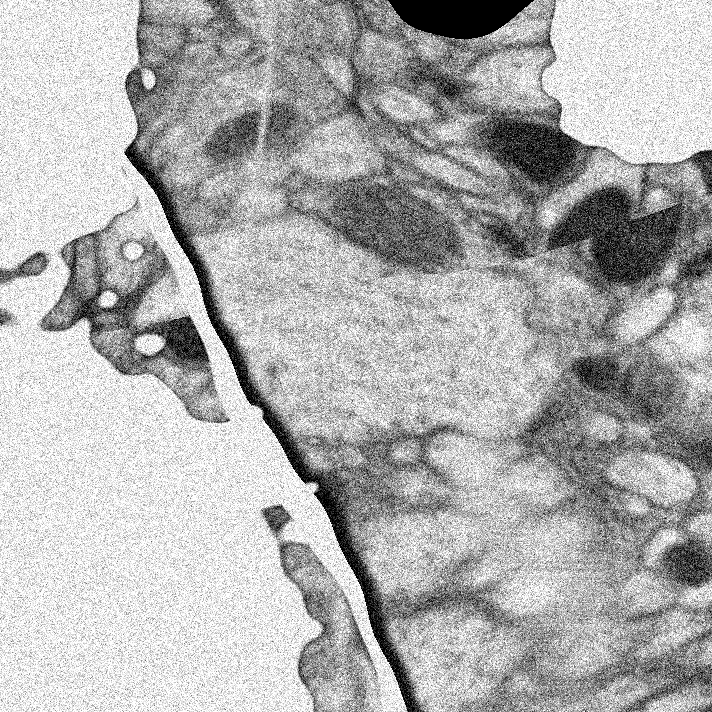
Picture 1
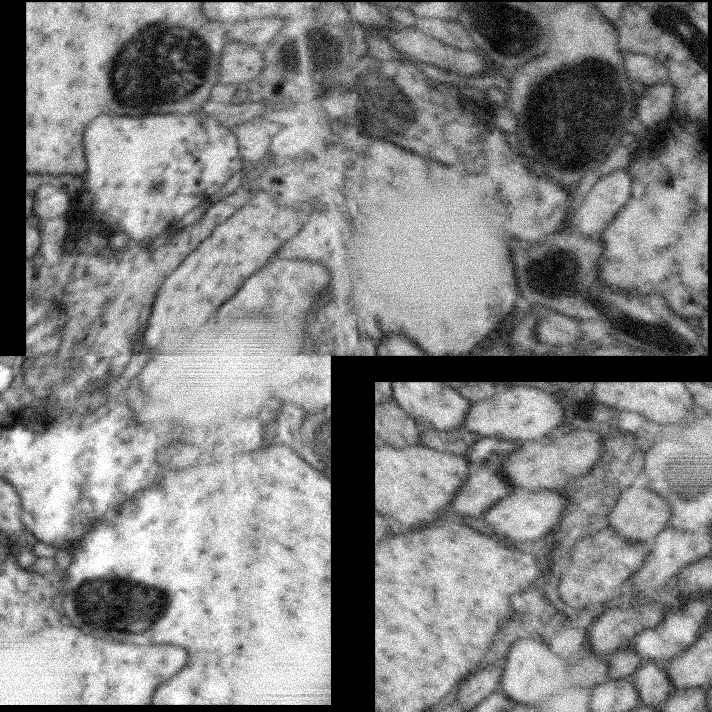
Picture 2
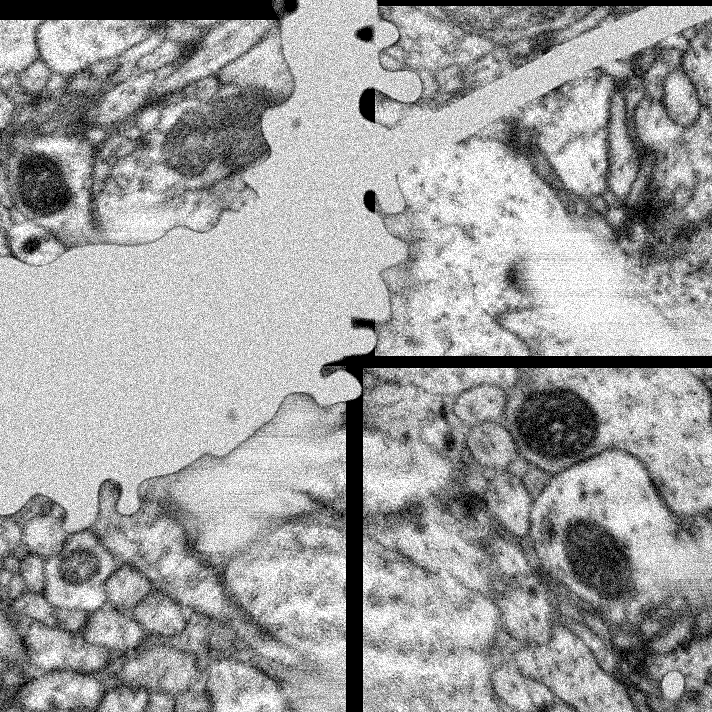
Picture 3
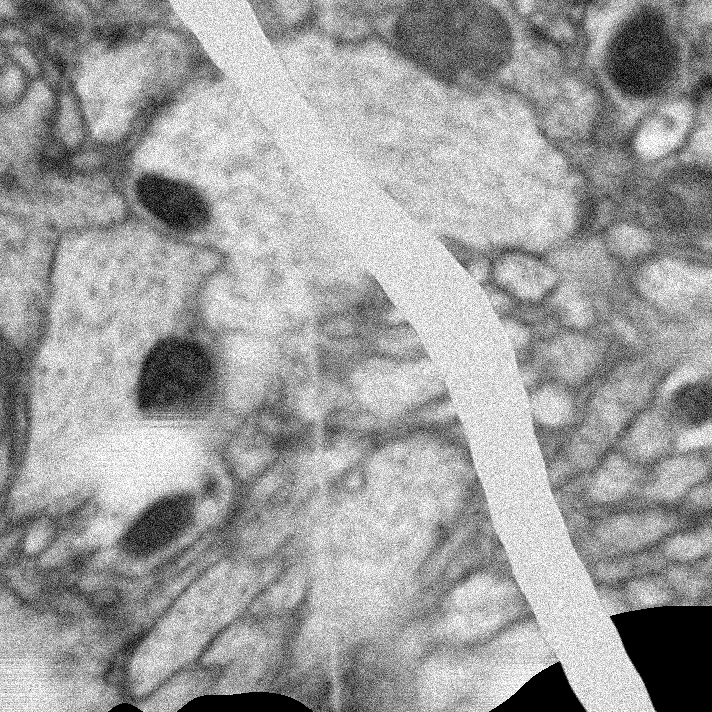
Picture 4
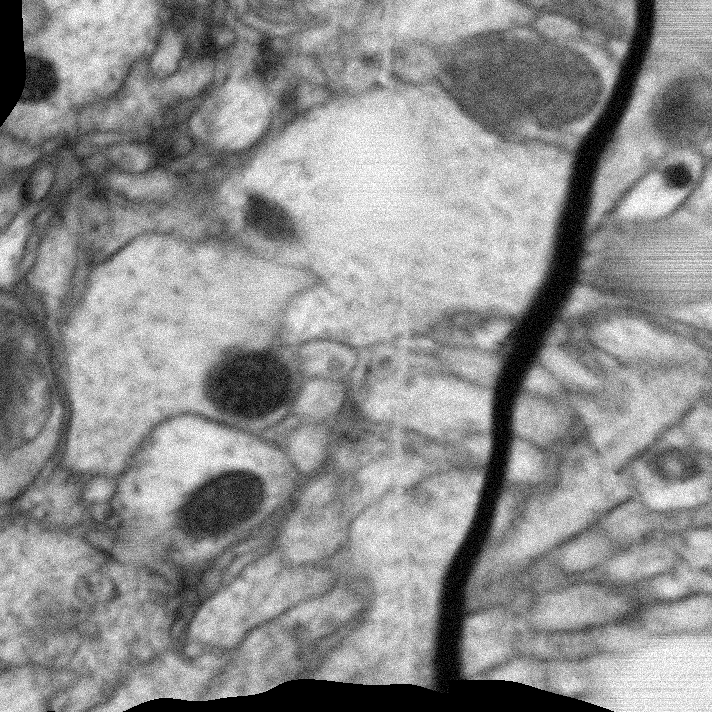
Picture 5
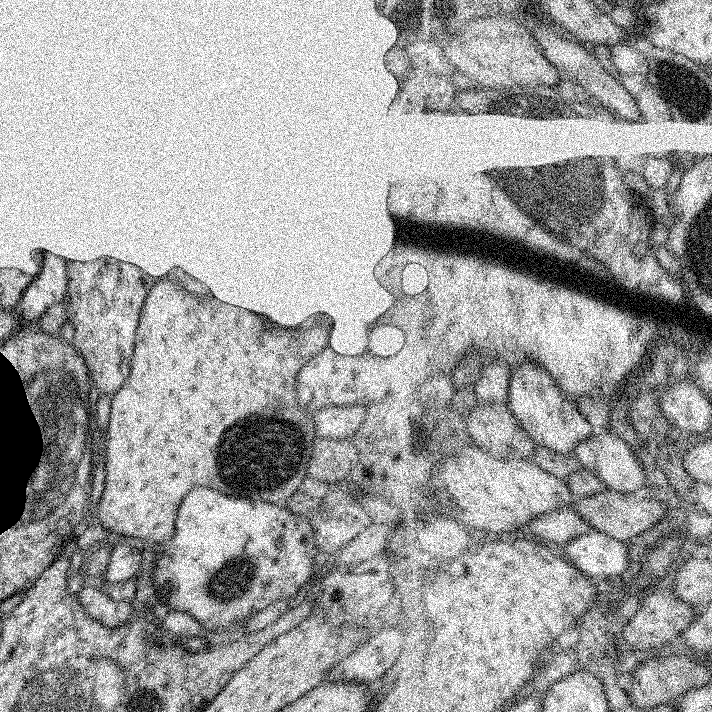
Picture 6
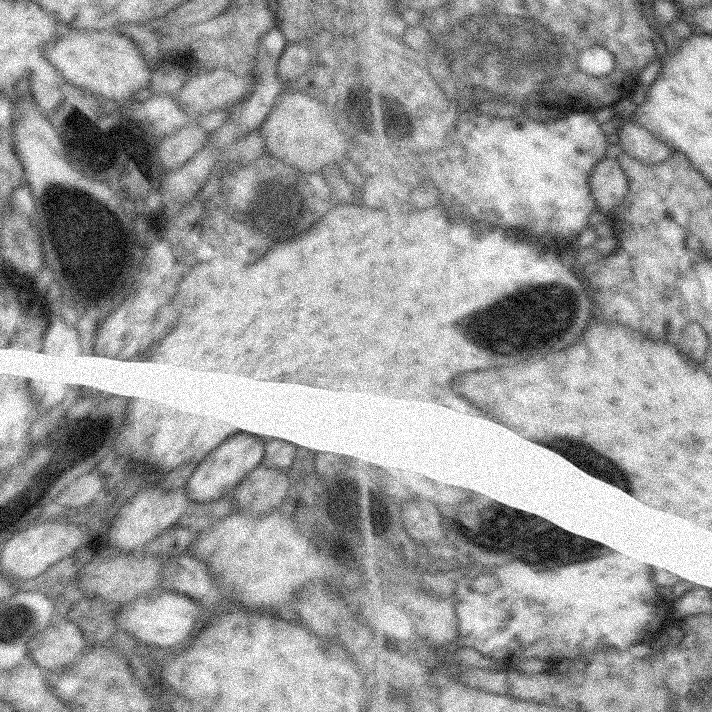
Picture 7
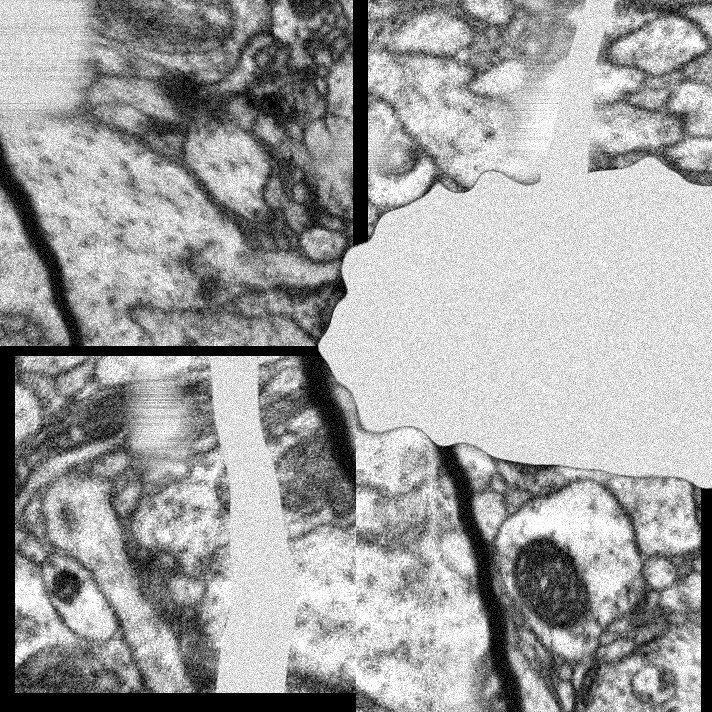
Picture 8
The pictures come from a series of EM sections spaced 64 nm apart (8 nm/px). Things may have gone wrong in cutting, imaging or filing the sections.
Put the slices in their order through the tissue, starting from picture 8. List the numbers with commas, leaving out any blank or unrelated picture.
8, 5, 3, 4, 6, 1, 2, 7

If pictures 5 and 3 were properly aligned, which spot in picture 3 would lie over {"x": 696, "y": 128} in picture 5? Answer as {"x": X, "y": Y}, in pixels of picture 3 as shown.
{"x": 22, "y": 202}

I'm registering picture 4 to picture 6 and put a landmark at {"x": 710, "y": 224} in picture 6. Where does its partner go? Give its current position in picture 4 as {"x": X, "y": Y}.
{"x": 622, "y": 46}

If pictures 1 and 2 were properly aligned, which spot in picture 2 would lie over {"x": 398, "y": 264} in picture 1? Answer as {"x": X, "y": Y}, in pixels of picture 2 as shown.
{"x": 371, "y": 143}

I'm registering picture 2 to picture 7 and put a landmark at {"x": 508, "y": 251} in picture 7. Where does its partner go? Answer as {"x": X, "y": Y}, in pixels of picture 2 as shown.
{"x": 112, "y": 538}

